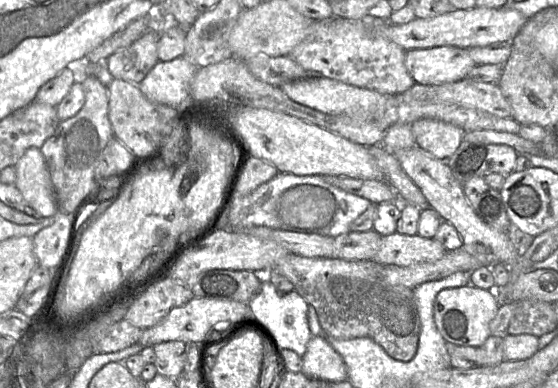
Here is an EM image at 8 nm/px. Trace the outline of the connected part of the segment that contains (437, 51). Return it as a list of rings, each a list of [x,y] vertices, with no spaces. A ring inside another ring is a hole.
[[[440,46],[411,49],[405,53],[405,66],[414,80],[422,85],[440,85],[461,81],[476,63],[468,49]]]

